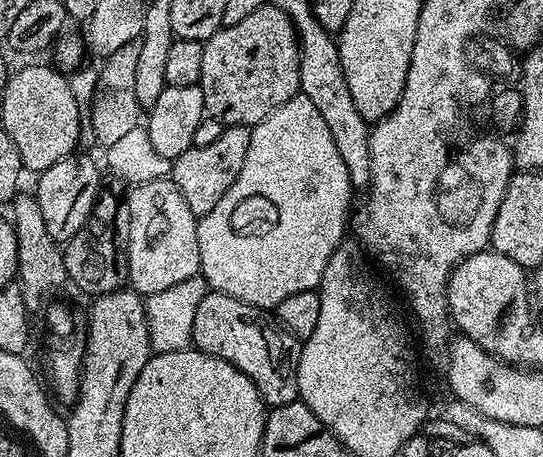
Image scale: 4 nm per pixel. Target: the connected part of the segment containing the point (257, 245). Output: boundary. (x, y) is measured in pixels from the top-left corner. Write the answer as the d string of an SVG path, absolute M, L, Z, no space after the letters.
M300 92L294 98L285 100L285 104L281 104L281 108L269 112L269 116L265 116L265 120L261 120L256 126L251 127L249 152L245 156L245 165L241 167L237 180L233 180L229 192L225 192L225 196L221 196L221 201L213 207L213 212L209 212L204 218L197 221L199 273L194 274L189 280L181 280L181 284L173 284L173 288L165 288L161 292L146 295L147 327L152 351L164 354L165 352L192 349L193 320L197 316L197 308L201 305L201 300L205 300L205 296L209 292L209 287L212 291L228 294L245 304L268 312L274 311L275 306L281 304L281 300L285 300L285 296L294 296L296 292L316 289L325 272L325 264L329 264L329 256L333 256L333 252L344 241L343 229L347 226L347 213L351 210L351 193L353 193L353 187L349 180L349 172L345 168L345 160L341 160L341 155L337 152L337 144L333 144L333 135L329 132L325 119L321 117L321 112L317 112L315 105L303 93Z

